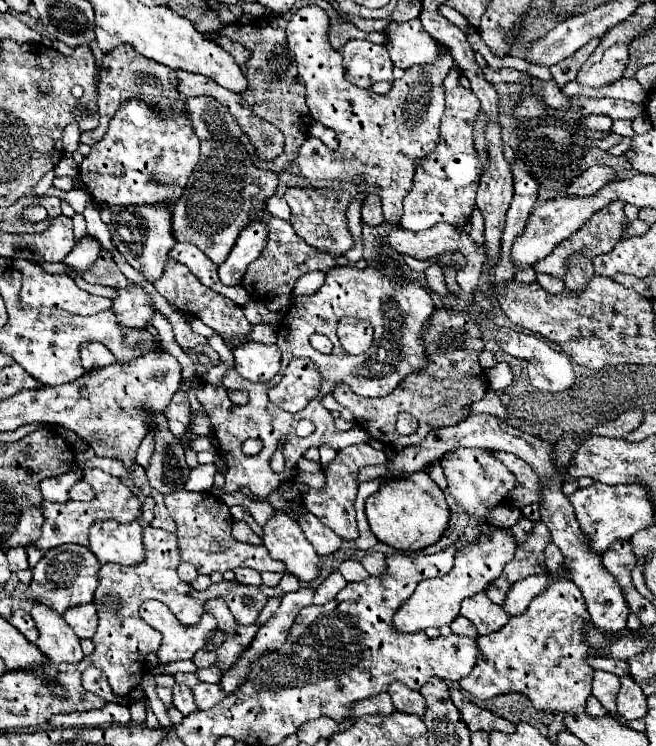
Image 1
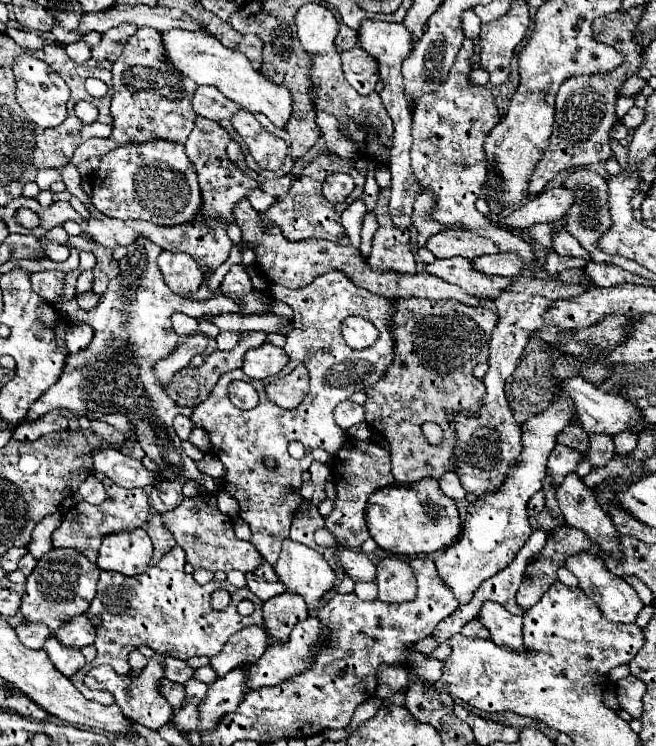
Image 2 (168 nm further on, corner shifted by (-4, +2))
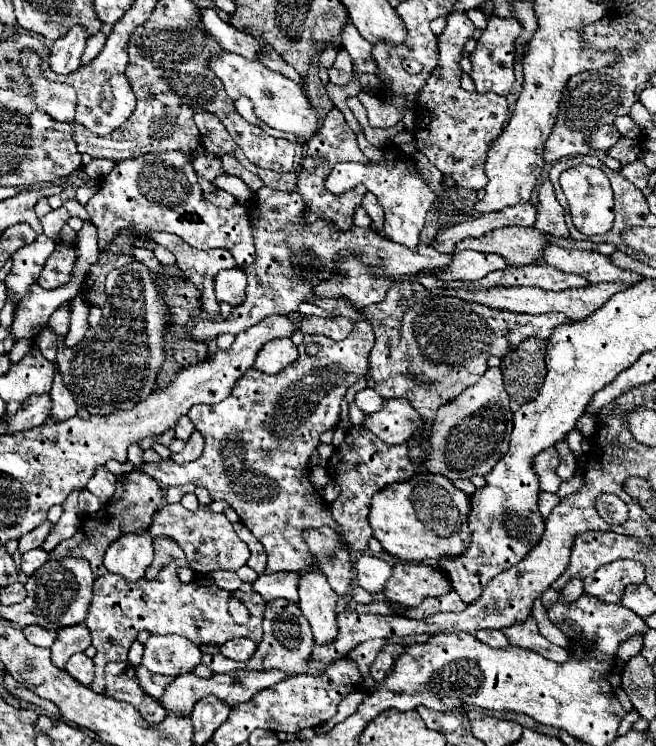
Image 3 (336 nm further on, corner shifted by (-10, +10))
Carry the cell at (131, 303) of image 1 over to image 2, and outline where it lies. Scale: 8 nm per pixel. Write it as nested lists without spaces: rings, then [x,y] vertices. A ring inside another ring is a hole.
[[[138,238],[132,246],[128,246],[128,254],[120,260],[122,272],[118,274],[118,278],[110,280],[106,292],[102,294],[102,298],[98,302],[98,310],[94,308],[90,312],[82,312],[74,300],[62,304],[62,314],[70,320],[84,320],[86,324],[90,324],[94,330],[94,338],[86,350],[70,354],[70,358],[66,358],[66,370],[62,370],[62,378],[58,378],[58,382],[54,386],[50,386],[50,390],[46,394],[42,394],[42,398],[38,398],[38,402],[34,402],[34,406],[30,406],[30,414],[26,414],[26,422],[34,422],[54,408],[66,408],[74,416],[82,414],[82,412],[100,412],[100,414],[118,412],[118,414],[124,414],[138,428],[138,442],[140,442],[142,450],[146,452],[146,456],[150,456],[158,464],[158,468],[166,474],[166,478],[174,480],[176,476],[188,476],[188,480],[198,484],[198,494],[204,494],[206,492],[204,478],[198,472],[196,462],[190,460],[182,452],[180,438],[172,430],[172,420],[178,414],[188,416],[192,412],[192,408],[180,408],[164,394],[158,378],[154,378],[154,362],[166,358],[176,348],[178,340],[174,340],[174,330],[172,330],[172,322],[170,322],[170,316],[174,312],[182,312],[186,316],[200,318],[202,314],[218,316],[236,313],[240,310],[240,305],[229,298],[224,298],[224,296],[214,296],[214,298],[204,300],[204,302],[194,302],[194,300],[188,300],[188,298],[174,294],[166,286],[166,282],[162,280],[162,274],[158,272],[160,268],[156,264],[156,258],[160,252],[162,252],[162,248],[158,248],[148,238]]]

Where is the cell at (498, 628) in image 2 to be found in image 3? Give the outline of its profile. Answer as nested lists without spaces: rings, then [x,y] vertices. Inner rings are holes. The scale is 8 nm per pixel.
[[[532,616],[526,618],[524,622],[518,622],[518,624],[512,624],[512,626],[504,628],[502,632],[512,646],[528,648],[528,650],[532,650],[536,654],[542,654],[544,658],[554,660],[554,662],[566,662],[568,660],[568,650],[564,650],[564,648],[552,644],[550,640],[546,640],[540,634],[538,622]]]

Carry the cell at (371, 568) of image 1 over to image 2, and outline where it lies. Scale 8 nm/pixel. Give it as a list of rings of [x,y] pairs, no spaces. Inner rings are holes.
[[[386,558],[378,566],[376,584],[378,600],[382,602],[408,602],[416,596],[416,578],[408,562],[400,558]]]

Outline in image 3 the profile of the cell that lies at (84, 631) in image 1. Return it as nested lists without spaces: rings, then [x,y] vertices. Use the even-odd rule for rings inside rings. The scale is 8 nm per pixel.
[[[74,624],[74,626],[66,626],[64,630],[58,630],[58,638],[52,644],[52,662],[58,668],[64,668],[66,660],[76,654],[82,652],[90,646],[92,636],[86,624]]]

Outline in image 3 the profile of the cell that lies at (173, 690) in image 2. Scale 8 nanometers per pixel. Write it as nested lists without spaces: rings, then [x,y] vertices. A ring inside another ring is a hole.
[[[136,666],[138,670],[138,678],[140,678],[140,686],[144,688],[146,694],[150,694],[152,698],[162,698],[164,690],[168,688],[168,684],[174,680],[174,678],[168,678],[168,676],[160,676],[160,674],[152,674],[148,670],[144,670],[144,666]]]

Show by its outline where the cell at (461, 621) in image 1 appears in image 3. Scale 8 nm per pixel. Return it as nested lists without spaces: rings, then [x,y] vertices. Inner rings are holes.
[[[478,630],[476,638],[480,642],[486,642],[492,648],[504,648],[504,646],[508,646],[508,640],[506,640],[506,636],[500,630]]]

